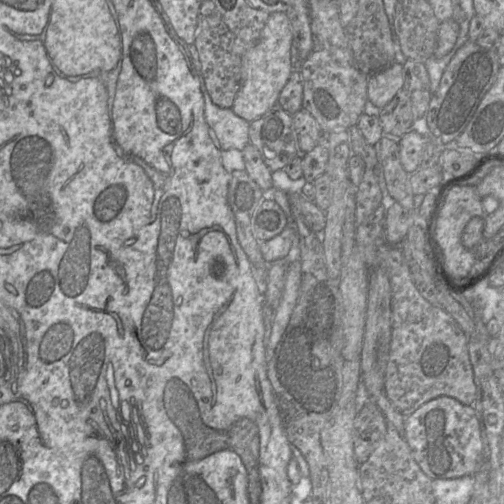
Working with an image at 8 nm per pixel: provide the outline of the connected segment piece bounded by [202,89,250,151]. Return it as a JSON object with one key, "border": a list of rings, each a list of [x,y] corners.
{"border":[[[206,89],[202,90],[203,116],[209,135],[219,151],[242,151],[249,143],[249,123],[238,117],[231,108],[216,106]]]}

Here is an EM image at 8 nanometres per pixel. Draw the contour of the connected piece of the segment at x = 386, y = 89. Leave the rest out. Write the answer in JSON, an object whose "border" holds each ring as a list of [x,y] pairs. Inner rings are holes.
{"border":[[[394,62],[383,70],[368,76],[368,101],[379,109],[382,109],[403,88],[403,85],[403,65]]]}

